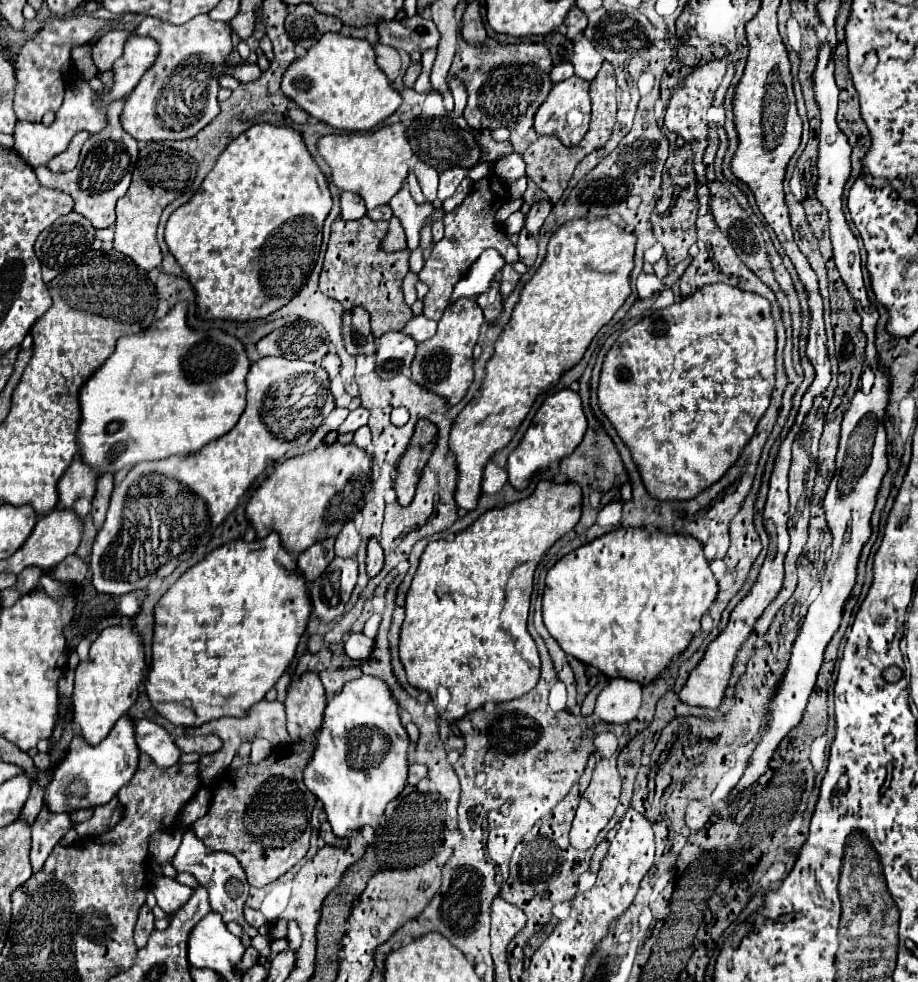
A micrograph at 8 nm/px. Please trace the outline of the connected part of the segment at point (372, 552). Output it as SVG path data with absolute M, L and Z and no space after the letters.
M375 537L369 539L369 545L367 545L367 575L369 577L375 577L385 565L385 557L383 557L383 549L379 545L379 541Z

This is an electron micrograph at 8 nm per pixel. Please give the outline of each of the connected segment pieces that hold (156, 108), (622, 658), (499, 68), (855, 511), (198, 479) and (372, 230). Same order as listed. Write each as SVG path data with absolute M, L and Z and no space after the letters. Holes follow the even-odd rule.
M209 15L193 17L191 21L187 21L187 25L171 25L167 21L159 21L157 17L145 17L143 23L133 33L153 37L159 43L161 51L155 65L143 75L143 81L139 81L133 93L127 95L125 109L121 113L123 129L137 141L183 141L195 137L219 115L219 103L217 103L219 77L233 49L229 23L213 21Z
M615 529L575 551L571 551L569 555L565 555L557 565L553 565L553 569L547 573L545 579L545 591L543 591L543 621L547 631L551 633L551 637L559 643L559 647L567 653L573 655L575 659L583 661L585 665L591 665L595 669L599 669L603 675L607 675L609 679L615 677L623 677L629 681L637 681L639 685L649 685L653 683L661 671L665 671L673 659L677 655L681 655L689 643L693 641L693 637L699 633L701 629L701 619L703 615L711 609L713 601L717 599L717 581L709 569L709 561L703 555L703 547L691 539L691 537L683 537L683 535L665 535L665 533L649 533L647 529Z
M457 37L457 53L449 75L457 75L465 81L469 101L465 107L465 119L475 129L511 129L519 117L529 117L537 113L541 103L547 99L553 83L549 77L551 55L545 45L539 43L513 43L505 45L505 57L491 47L475 49Z
M877 387L869 395L857 389L849 411L843 417L841 423L841 439L839 439L839 453L837 453L837 473L831 479L831 485L825 493L825 515L829 529L833 533L833 553L827 561L825 573L821 577L821 593L817 599L809 605L807 615L801 621L799 637L791 649L789 665L781 683L781 691L775 697L771 705L771 719L769 719L769 731L757 745L757 749L751 755L751 765L745 769L741 781L733 787L731 797L737 791L743 791L755 783L757 777L761 777L767 769L767 761L771 759L773 751L781 743L781 739L787 737L787 733L801 721L801 715L805 711L807 699L813 691L817 671L823 663L823 651L835 631L841 625L845 603L851 597L851 591L855 587L857 579L857 563L861 557L863 545L871 539L871 515L875 509L877 493L881 487L881 481L889 469L887 463L887 433L885 433L885 411L889 405L889 389ZM845 471L845 475L841 475Z
M263 357L249 369L247 407L227 435L211 441L197 455L137 463L115 487L107 519L93 541L89 567L95 591L123 595L145 589L153 579L171 575L197 547L207 545L251 483L287 451L307 445L313 431L335 409L329 383L319 363ZM147 523L151 535L159 537L157 551L147 545Z
M363 217L363 221L347 223L347 221L337 219L331 225L331 239L329 239L329 247L325 253L323 271L319 277L319 291L331 299L337 299L347 311L355 309L355 307L367 309L367 313L371 315L371 331L373 331L375 339L379 339L381 335L385 335L389 331L401 331L403 325L407 323L407 319L413 315L411 309L403 301L403 289L401 289L401 283L403 283L405 275L409 273L409 265L407 265L409 253L379 251L379 241L385 237L385 233L387 233L387 221L371 221L369 217Z

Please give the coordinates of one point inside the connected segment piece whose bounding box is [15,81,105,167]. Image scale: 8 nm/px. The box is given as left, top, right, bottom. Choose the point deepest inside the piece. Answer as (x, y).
(37, 144)

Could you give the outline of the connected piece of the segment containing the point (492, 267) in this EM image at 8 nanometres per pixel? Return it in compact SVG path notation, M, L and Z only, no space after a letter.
M487 251L483 253L483 257L479 257L479 261L475 261L475 265L471 265L467 277L463 277L451 295L451 305L457 299L477 299L481 293L485 293L491 285L491 281L495 279L497 273L501 273L505 261L503 257L499 257L499 253L495 251Z

